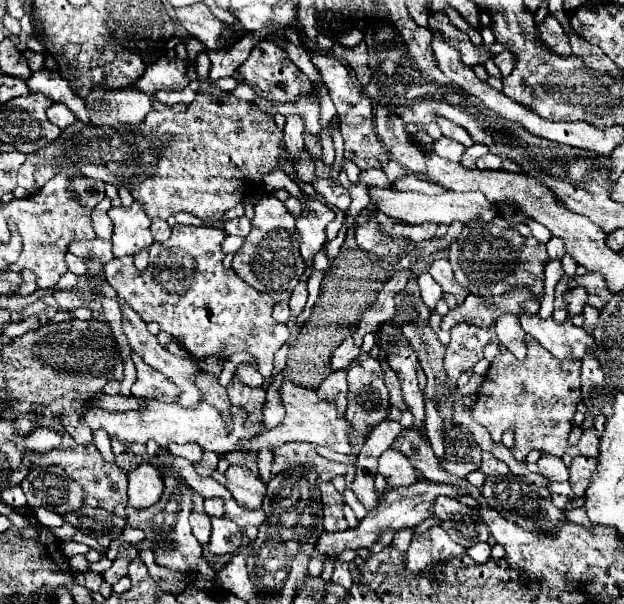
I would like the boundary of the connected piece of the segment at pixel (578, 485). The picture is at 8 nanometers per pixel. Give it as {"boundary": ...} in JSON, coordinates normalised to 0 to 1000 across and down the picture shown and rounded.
{"boundary":[[[946,755],[917,758],[913,801],[917,801],[917,811],[923,821],[936,821],[939,805],[946,801],[946,785],[952,785],[952,772],[958,772],[955,758],[946,758]]]}

